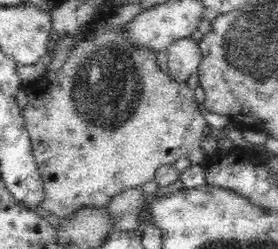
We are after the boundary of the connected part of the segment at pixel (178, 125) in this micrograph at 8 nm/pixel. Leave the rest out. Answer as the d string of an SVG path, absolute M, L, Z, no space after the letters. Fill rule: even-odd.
M104 18L96 19L94 24L89 28L89 35L96 36L92 40L85 40L77 44L69 53L69 58L66 63L60 67L59 71L47 72L41 78L41 83L37 85L35 93L37 97L29 99L29 105L26 105L22 111L23 119L25 120L25 127L30 135L32 143L32 154L35 158L36 166L42 179L42 190L44 191L44 198L41 202L41 207L50 213L62 218L64 215L71 215L73 212L81 208L103 208L111 198L119 192L139 188L146 181L154 179L156 171L165 165L173 165L179 162L179 159L187 157L191 161L201 163L206 158L203 158L203 151L201 151L201 143L207 137L208 125L205 120L205 112L202 106L193 98L194 90L189 88L186 82L175 83L169 77L169 74L161 70L157 66L157 55L152 49L145 49L144 47L134 47L124 37L124 29L118 28L103 28Z

